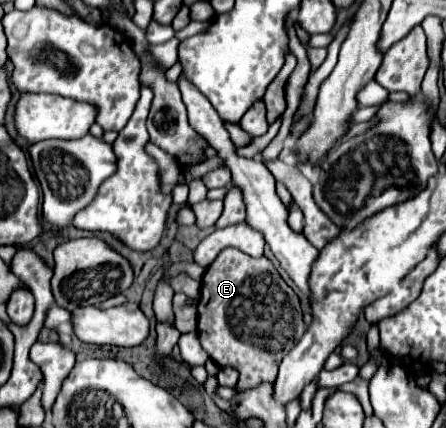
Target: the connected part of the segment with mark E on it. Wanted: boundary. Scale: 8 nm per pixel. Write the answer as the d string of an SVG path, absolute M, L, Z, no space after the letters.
M233 247L223 249L207 267L197 313L201 315L201 327L197 327L201 347L217 365L231 365L239 371L237 389L275 381L281 359L299 343L307 329L299 297L281 279L273 263L267 257L253 259Z

